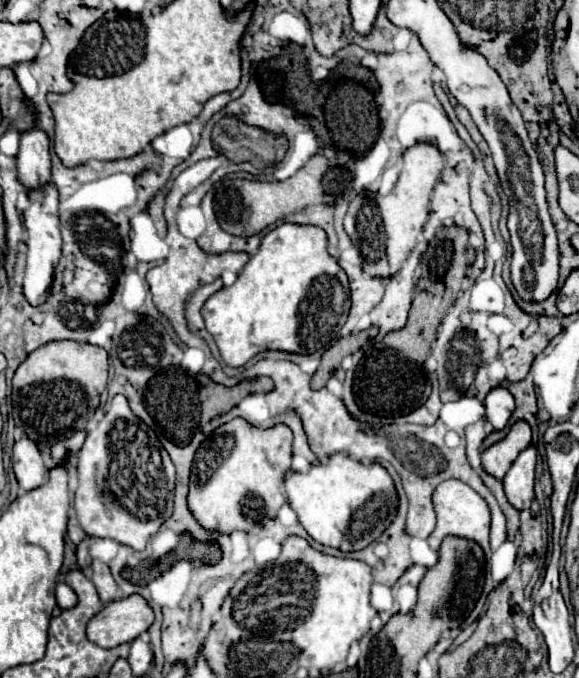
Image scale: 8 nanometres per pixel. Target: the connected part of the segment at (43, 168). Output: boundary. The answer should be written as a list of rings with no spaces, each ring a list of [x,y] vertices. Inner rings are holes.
[[[42,128],[24,130],[20,134],[20,152],[16,156],[18,178],[26,188],[50,182],[50,146]]]

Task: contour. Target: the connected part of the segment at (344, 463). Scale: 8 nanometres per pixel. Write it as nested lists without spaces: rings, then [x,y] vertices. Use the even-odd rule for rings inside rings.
[[[342,452],[332,454],[326,464],[312,464],[308,472],[288,474],[286,494],[306,532],[316,542],[342,552],[366,548],[366,544],[380,538],[390,526],[390,506],[392,520],[398,510],[398,494],[388,470],[378,462],[362,464]]]

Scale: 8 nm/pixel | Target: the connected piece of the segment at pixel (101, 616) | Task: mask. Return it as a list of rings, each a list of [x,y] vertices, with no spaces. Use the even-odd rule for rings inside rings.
[[[140,594],[108,602],[86,626],[86,636],[100,648],[132,642],[154,622],[154,610]]]

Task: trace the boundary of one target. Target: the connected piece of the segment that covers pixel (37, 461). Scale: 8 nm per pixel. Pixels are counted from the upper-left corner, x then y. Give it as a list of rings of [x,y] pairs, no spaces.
[[[20,438],[14,444],[14,474],[24,490],[38,488],[46,480],[46,466],[42,462],[38,446],[30,438]]]

